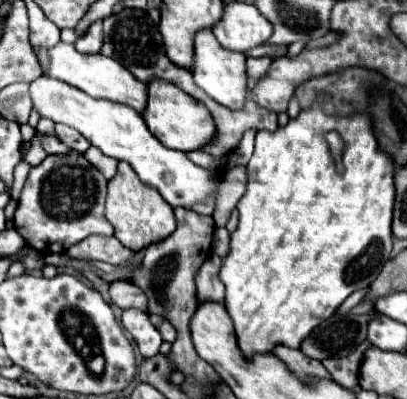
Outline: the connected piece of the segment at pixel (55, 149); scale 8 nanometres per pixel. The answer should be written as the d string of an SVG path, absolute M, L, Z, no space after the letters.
M46 135L46 137L42 139L42 147L44 147L44 151L46 151L48 155L60 155L60 153L68 153L68 151L70 151L56 135Z

